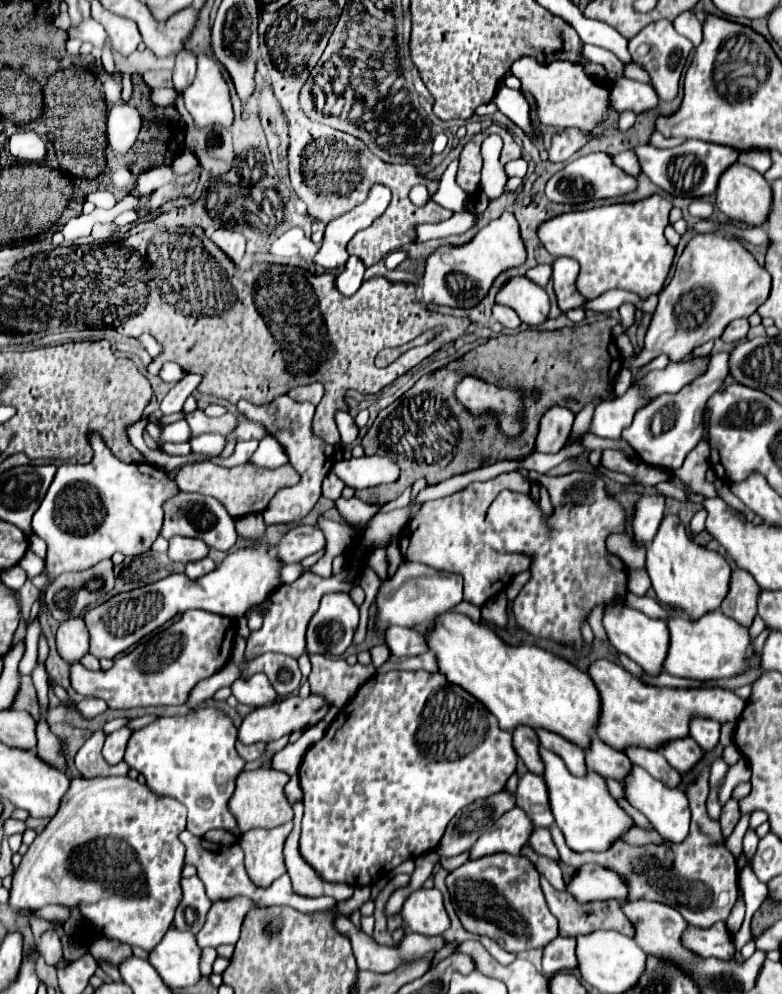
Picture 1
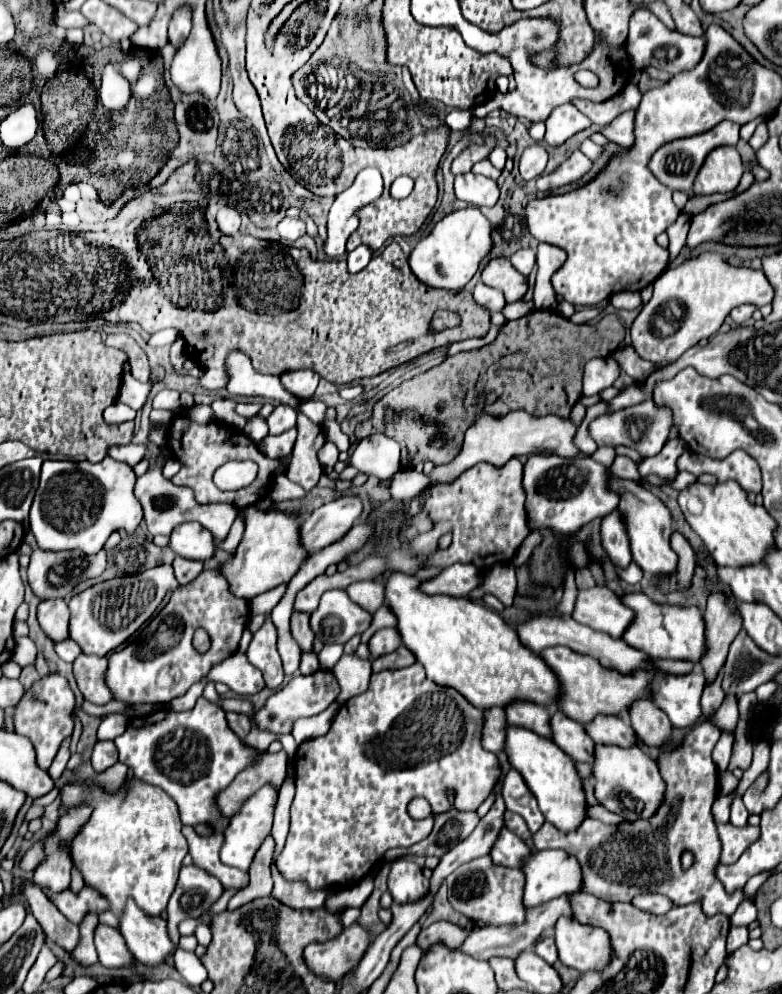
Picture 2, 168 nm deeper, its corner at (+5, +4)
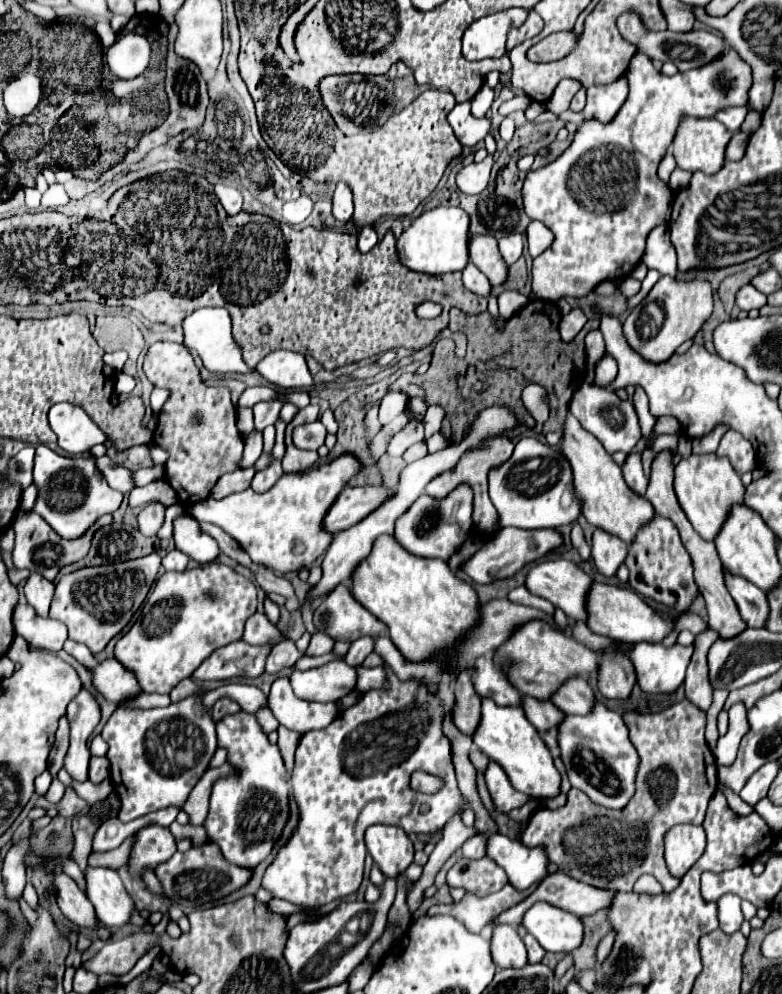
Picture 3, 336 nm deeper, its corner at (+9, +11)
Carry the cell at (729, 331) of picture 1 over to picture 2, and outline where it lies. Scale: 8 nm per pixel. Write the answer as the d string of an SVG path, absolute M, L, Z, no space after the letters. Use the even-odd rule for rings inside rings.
M742 304L742 306L738 306L738 308L734 308L734 310L730 312L730 318L732 318L736 324L742 324L742 322L746 322L746 320L752 316L754 310L756 310L756 306L752 306L752 304Z

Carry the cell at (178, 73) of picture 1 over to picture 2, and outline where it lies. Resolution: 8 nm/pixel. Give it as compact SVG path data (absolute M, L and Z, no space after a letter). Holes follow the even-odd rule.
M184 6L174 12L174 18L168 26L168 40L178 50L182 48L182 42L186 42L188 34L190 34L190 8Z

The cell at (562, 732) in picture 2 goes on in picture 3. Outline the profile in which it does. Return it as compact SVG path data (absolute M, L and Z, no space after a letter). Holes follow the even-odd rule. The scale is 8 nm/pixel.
M522 695L520 707L526 713L526 719L538 729L540 735L556 729L556 725L562 721L562 713L550 701L534 701L534 697Z

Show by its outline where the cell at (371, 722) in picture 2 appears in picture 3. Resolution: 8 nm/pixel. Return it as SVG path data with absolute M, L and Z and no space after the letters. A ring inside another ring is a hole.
M386 667L390 681L388 691L368 691L362 699L338 713L338 717L326 729L314 729L304 733L296 749L296 763L292 771L292 789L300 805L300 823L288 845L278 851L274 863L266 869L262 887L272 897L284 899L306 911L318 909L334 899L356 893L362 883L362 869L366 857L364 831L374 823L398 825L406 833L434 833L454 815L462 803L462 793L454 777L454 765L450 759L450 743L442 733L442 717L450 713L454 705L452 685L442 683L438 695L432 697L426 687L416 681L398 681ZM416 769L424 769L430 775L442 777L444 787L438 793L418 793L410 787L410 775Z

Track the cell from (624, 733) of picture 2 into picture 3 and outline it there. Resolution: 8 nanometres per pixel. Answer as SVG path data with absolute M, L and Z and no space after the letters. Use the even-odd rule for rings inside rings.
M570 677L558 693L554 693L552 703L562 711L562 713L574 713L574 715L584 715L590 711L594 701L594 691L586 683L584 677Z

